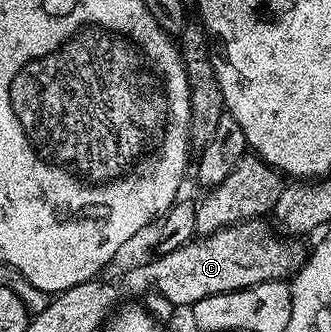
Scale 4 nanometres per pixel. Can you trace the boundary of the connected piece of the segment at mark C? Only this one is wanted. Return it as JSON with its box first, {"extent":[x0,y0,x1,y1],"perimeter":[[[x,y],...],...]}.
{"extent":[117,219,307,307],"perimeter":[[[265,219],[241,221],[204,239],[193,239],[169,254],[154,256],[154,261],[127,270],[117,289],[125,299],[141,299],[149,290],[157,289],[171,299],[174,307],[191,307],[199,299],[217,299],[237,289],[292,278],[304,265],[307,249],[292,236],[277,237],[278,230],[273,230],[267,222]]]}

